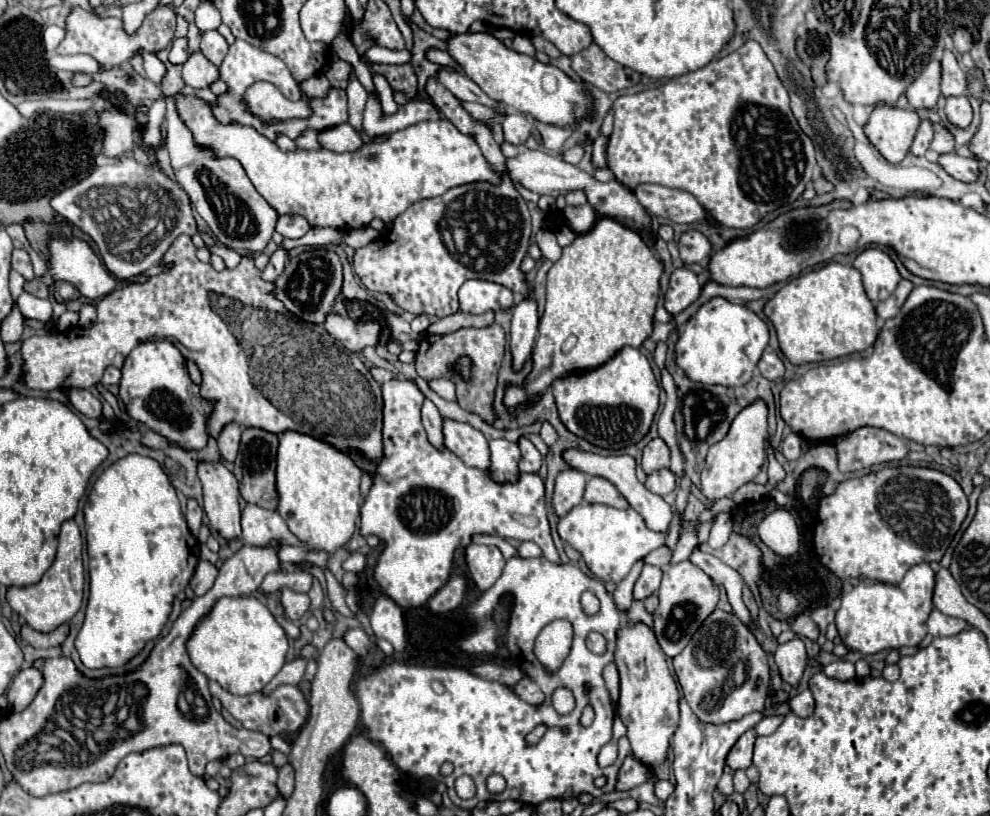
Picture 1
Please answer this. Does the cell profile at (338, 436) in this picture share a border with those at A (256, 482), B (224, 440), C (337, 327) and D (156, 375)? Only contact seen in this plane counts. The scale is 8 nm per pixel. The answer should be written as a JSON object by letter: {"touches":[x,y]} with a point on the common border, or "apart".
{"A":{"touches":[261,429]},"B":{"touches":[227,424]},"C":{"touches":[337,339]},"D":{"touches":[152,341]}}

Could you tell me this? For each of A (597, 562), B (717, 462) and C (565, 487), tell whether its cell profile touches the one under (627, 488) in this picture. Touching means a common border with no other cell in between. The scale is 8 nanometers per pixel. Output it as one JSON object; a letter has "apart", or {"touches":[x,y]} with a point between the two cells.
{"A":{"touches":[644,521]},"B":"apart","C":{"touches":[578,470]}}

